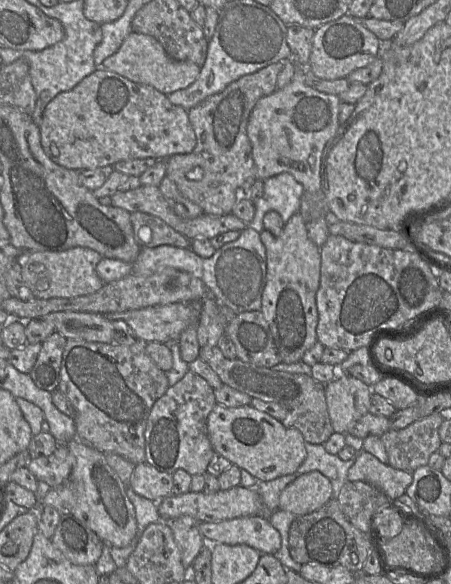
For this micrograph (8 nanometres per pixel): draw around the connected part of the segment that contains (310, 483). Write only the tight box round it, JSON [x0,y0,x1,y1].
[279,471,331,516]

